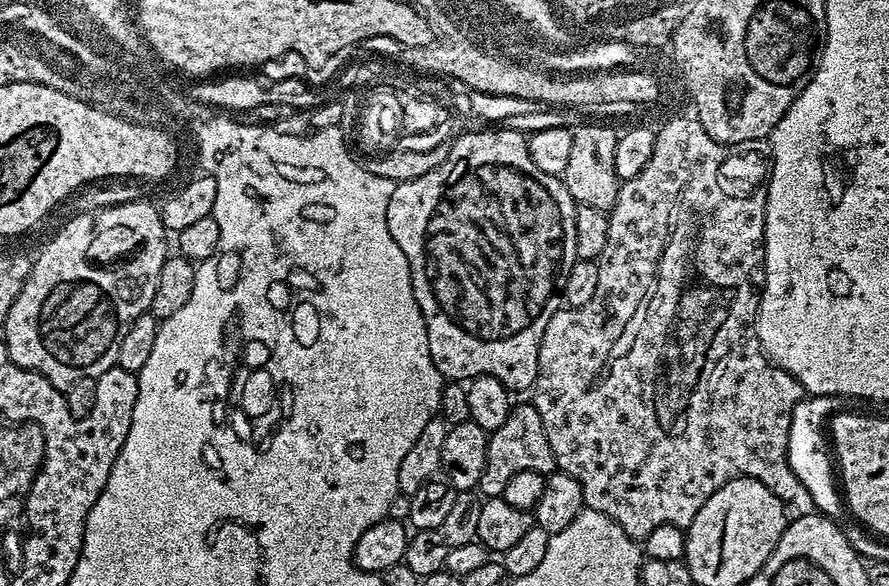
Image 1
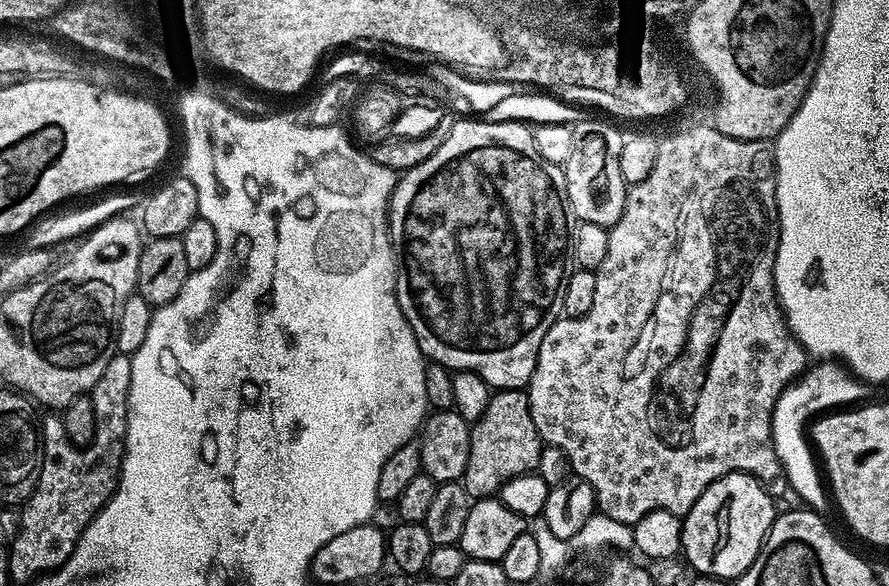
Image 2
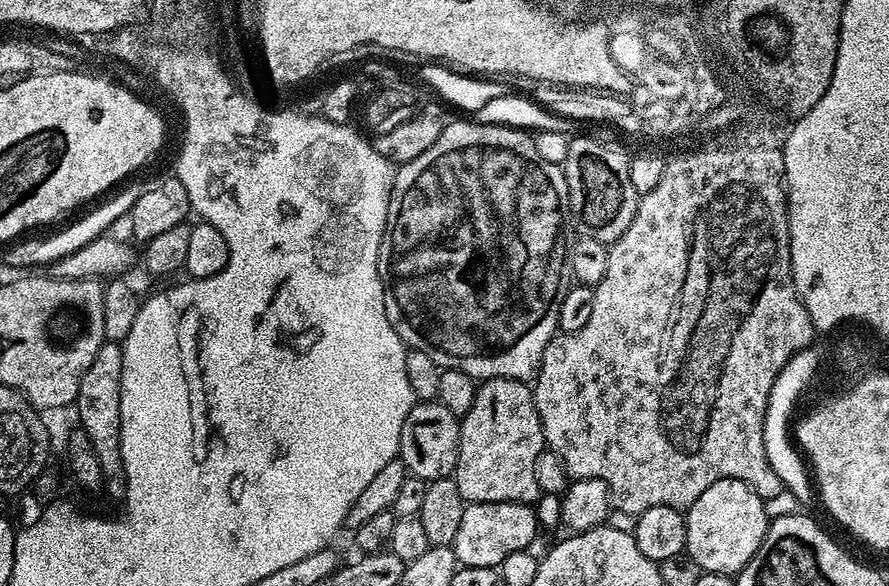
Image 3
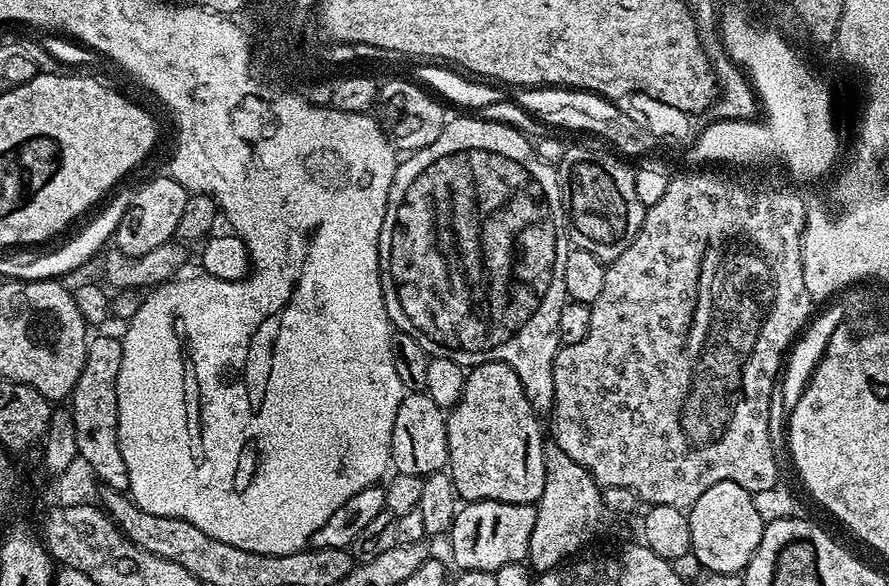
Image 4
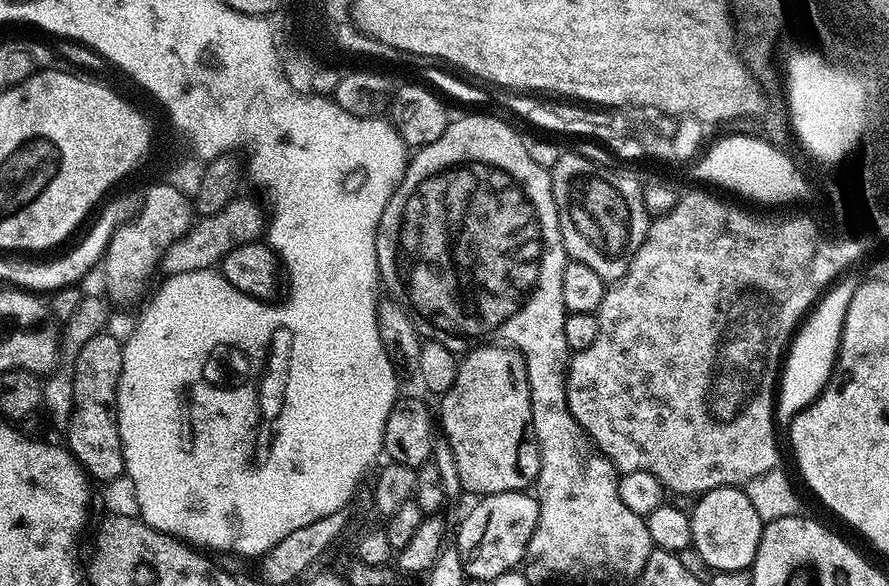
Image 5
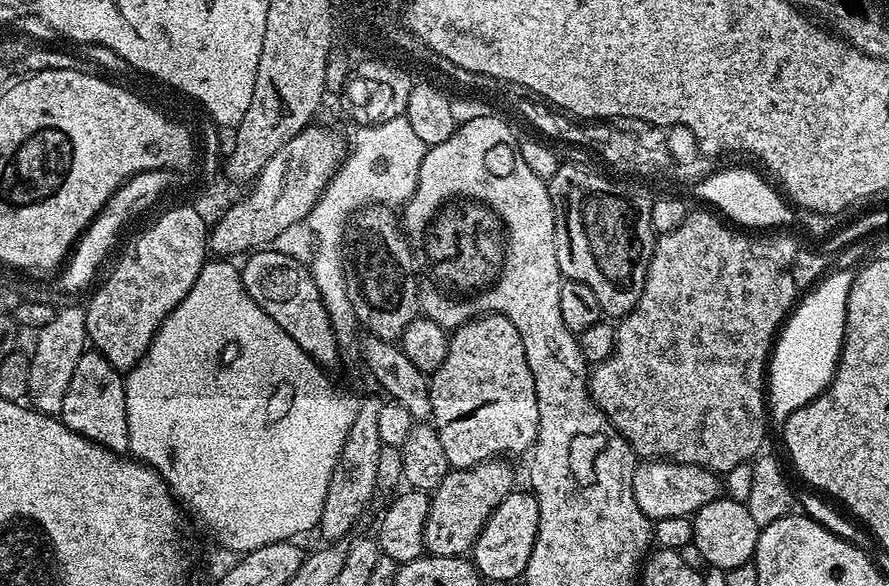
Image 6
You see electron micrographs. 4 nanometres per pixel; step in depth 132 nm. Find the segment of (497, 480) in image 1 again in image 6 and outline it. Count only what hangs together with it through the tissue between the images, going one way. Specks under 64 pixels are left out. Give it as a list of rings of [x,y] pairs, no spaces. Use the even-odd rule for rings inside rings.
[[[485,314],[455,329],[448,342],[446,362],[442,362],[438,371],[431,373],[429,396],[432,403],[430,420],[438,438],[442,438],[442,450],[446,450],[446,458],[453,469],[473,468],[484,460],[513,458],[519,452],[527,453],[535,445],[538,434],[538,398],[526,350],[522,346],[522,334],[518,334],[510,318]]]

